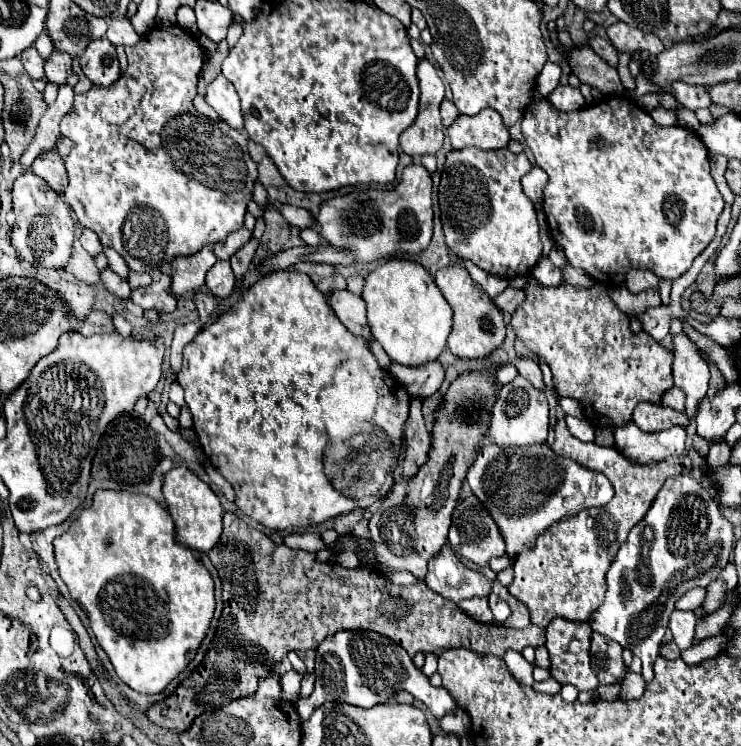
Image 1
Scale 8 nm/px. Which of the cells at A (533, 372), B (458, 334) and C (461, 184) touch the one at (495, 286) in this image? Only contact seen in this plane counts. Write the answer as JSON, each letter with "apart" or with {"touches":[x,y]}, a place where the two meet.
{"A":"apart","B":{"touches":[474,280]},"C":{"touches":[484,270]}}

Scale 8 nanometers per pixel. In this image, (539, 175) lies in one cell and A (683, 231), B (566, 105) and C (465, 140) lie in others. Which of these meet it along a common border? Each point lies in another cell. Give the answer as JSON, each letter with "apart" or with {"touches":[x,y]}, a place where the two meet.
{"A":{"touches":[546,183]},"B":"apart","C":"apart"}

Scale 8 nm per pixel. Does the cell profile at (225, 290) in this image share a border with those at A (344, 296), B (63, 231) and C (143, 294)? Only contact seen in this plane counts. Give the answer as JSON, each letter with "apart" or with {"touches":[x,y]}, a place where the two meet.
{"A":"apart","B":"apart","C":"apart"}

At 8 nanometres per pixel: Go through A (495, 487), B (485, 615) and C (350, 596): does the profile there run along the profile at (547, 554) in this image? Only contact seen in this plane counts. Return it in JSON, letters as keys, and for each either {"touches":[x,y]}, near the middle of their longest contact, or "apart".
{"A":{"touches":[579,510]},"B":"apart","C":{"touches":[537,626]}}

